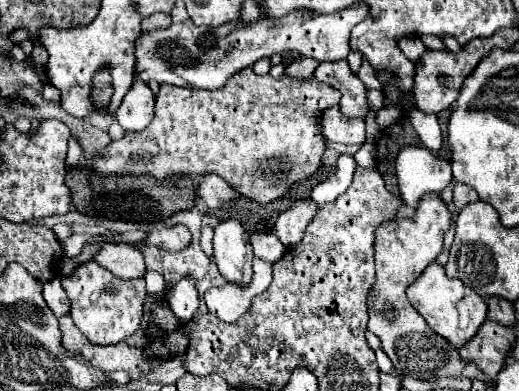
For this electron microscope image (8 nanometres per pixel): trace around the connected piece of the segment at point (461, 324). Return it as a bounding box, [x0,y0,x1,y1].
[406,263,488,347]

